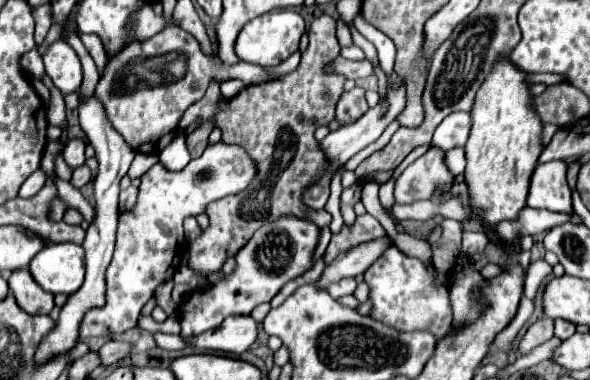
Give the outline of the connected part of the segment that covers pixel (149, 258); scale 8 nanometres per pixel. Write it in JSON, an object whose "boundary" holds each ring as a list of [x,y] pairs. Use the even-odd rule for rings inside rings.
{"boundary":[[[211,145],[205,153],[189,161],[183,171],[167,171],[155,163],[139,185],[137,203],[129,213],[119,215],[117,241],[111,265],[107,269],[107,303],[103,309],[91,309],[83,319],[81,339],[87,337],[117,337],[127,329],[137,327],[137,317],[143,305],[153,297],[157,285],[173,279],[187,243],[183,233],[183,219],[203,213],[205,205],[227,195],[235,195],[255,177],[255,161],[239,145]]]}

